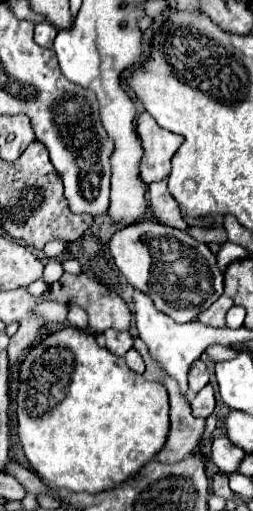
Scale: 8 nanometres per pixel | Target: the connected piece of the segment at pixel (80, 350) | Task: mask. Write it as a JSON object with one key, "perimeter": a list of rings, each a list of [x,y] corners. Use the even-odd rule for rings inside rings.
{"perimeter":[[[65,327],[41,339],[35,347],[31,347],[17,367],[17,435],[23,447],[23,453],[31,465],[31,469],[53,489],[63,493],[101,493],[113,489],[133,477],[149,459],[157,455],[157,451],[165,445],[169,433],[169,399],[167,389],[161,383],[149,383],[143,375],[131,371],[125,363],[125,357],[117,357],[109,353],[105,347],[99,347],[95,337],[89,331],[81,331],[75,327]]]}

